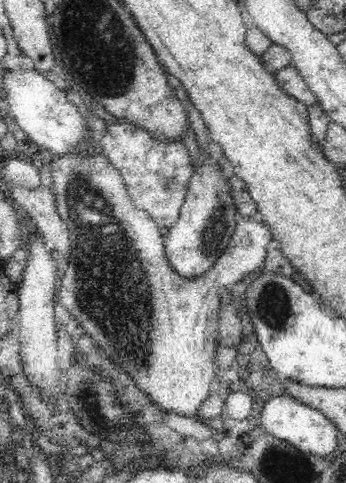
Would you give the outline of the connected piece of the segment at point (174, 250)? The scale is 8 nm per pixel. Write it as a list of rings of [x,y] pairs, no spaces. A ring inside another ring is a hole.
[[[202,152],[202,164],[194,166],[194,176],[187,184],[186,198],[183,200],[178,221],[169,229],[164,237],[165,254],[169,264],[183,278],[200,278],[202,274],[215,264],[228,248],[232,232],[236,227],[234,194],[229,182],[224,178],[224,166],[220,158],[210,158],[210,154]]]

